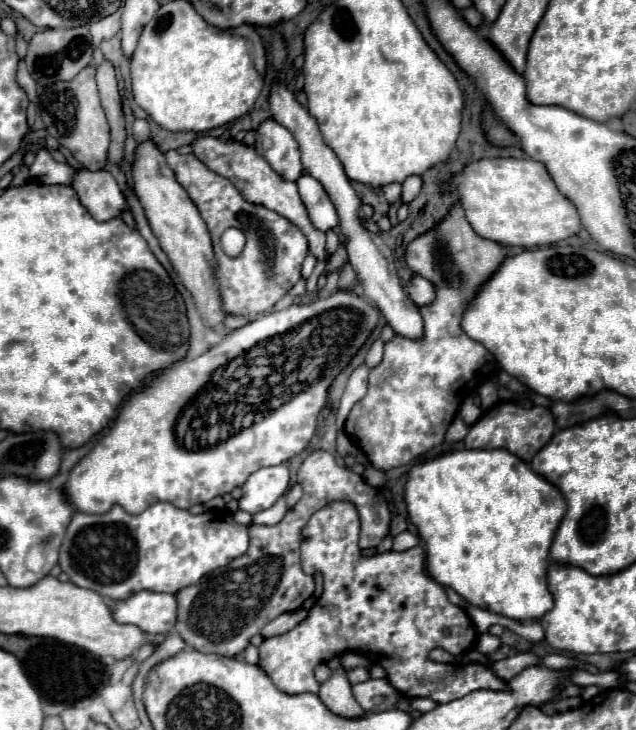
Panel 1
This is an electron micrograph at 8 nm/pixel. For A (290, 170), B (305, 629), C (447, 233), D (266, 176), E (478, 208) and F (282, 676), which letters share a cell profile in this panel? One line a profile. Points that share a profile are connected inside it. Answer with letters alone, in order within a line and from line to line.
A
B F
C
D
E

